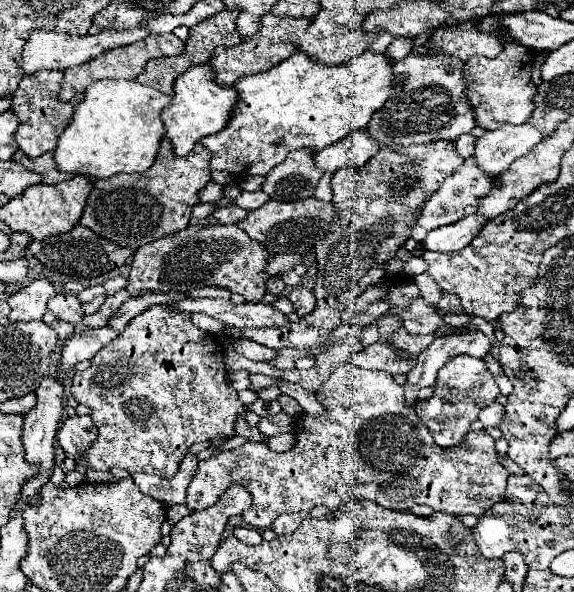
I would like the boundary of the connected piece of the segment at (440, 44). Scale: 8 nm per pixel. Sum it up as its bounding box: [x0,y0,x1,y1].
[426,22,502,62]

